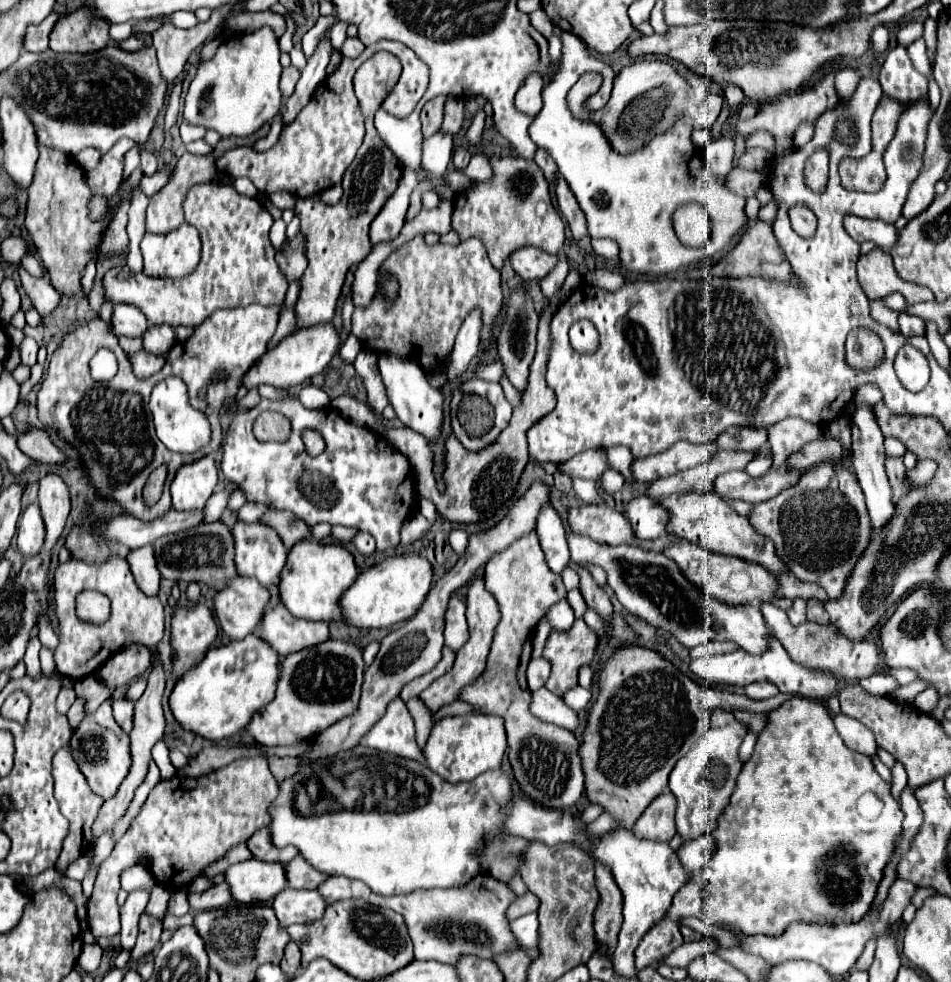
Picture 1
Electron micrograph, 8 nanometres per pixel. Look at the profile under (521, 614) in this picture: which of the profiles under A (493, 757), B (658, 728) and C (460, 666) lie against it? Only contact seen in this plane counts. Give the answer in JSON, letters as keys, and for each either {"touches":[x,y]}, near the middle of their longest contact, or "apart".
{"A":{"touches":[503,724]},"B":{"touches":[582,767]},"C":{"touches":[493,635]}}

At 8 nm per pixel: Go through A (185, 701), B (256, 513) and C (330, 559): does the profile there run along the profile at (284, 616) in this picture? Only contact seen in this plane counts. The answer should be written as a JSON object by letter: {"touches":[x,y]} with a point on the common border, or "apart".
{"A":{"touches":[268,643]},"B":"apart","C":{"touches":[305,618]}}

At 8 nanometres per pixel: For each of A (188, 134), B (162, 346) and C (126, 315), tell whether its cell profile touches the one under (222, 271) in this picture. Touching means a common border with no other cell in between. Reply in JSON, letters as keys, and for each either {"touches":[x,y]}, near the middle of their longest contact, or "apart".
{"A":"apart","B":{"touches":[162,323]},"C":{"touches":[136,307]}}

